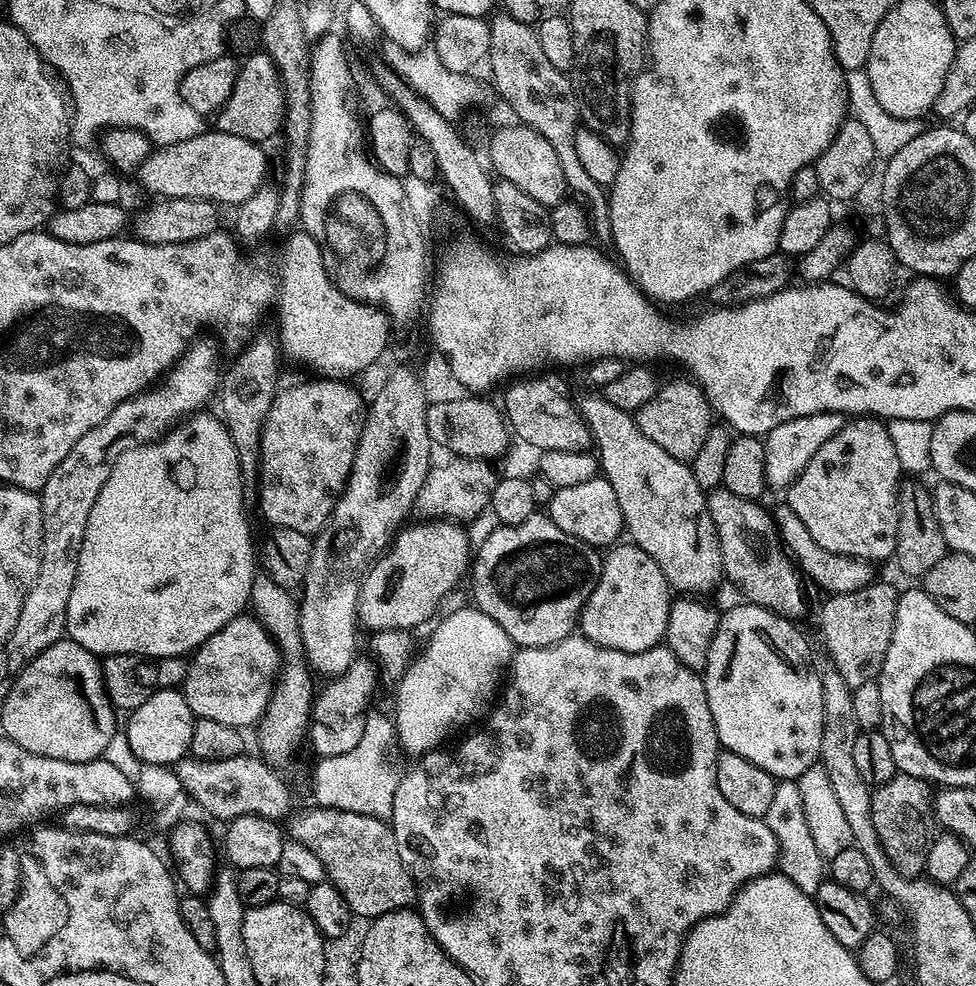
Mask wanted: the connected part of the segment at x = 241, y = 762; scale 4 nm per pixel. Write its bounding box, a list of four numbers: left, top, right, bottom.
[175,754,291,822]

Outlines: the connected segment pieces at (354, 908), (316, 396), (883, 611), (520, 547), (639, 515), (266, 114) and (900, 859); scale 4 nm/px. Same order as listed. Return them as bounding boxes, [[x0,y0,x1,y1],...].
[[287,807,418,918],[258,379,366,534],[820,582,898,689],[470,514,604,648],[579,394,725,594],[214,50,285,142],[872,774,938,878]]

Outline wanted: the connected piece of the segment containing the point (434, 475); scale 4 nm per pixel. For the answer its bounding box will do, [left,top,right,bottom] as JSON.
[415,458,498,522]

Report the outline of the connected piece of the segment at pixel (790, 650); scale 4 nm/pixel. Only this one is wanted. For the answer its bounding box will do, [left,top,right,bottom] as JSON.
[703,602,822,781]

